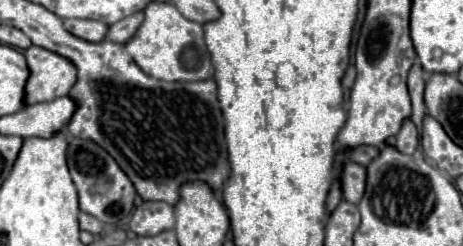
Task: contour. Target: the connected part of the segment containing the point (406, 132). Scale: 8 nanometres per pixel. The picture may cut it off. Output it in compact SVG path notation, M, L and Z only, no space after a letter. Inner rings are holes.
M406 119L404 125L402 125L402 129L400 129L400 133L396 135L396 149L400 153L412 155L416 151L416 147L418 147L418 131L416 131L416 125L410 119Z

